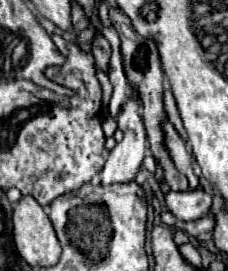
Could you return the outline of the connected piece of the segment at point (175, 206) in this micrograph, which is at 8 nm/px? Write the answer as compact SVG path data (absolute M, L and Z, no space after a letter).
M201 187L185 191L185 193L169 191L165 193L165 203L177 219L193 221L203 217L211 209L211 195L207 195Z

